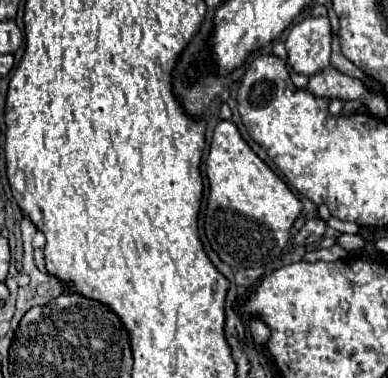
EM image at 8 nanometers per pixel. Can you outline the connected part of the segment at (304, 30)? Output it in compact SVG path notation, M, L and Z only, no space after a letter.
M305 17L291 27L287 41L287 63L295 73L315 75L329 67L331 25L327 17Z

